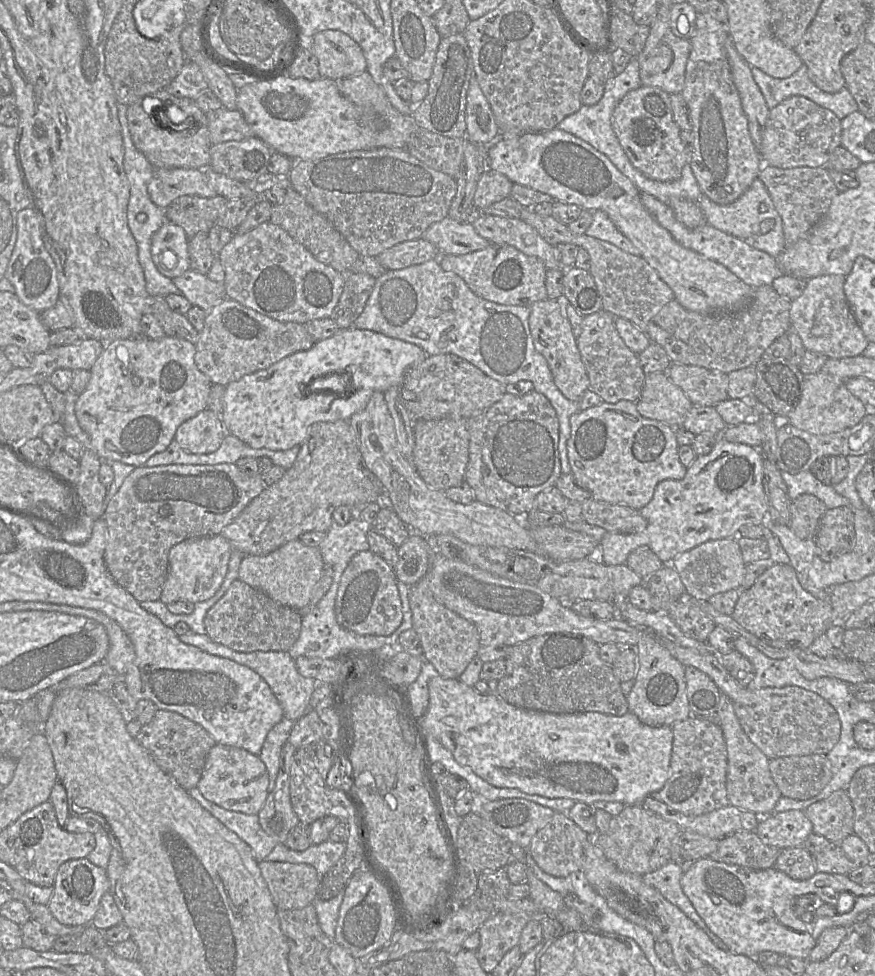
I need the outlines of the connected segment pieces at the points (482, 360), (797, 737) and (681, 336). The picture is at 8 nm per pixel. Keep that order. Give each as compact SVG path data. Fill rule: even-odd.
M431 259L378 276L364 310L353 325L415 344L427 355L454 354L504 386L530 381L533 389L543 394L556 411L561 474L568 474L571 473L567 454L570 417L579 406L563 396L554 383L546 359L536 351L529 316L530 306L501 305L478 297L461 277L443 270L439 259Z
M658 637L663 646L685 667L693 666L707 674L727 695L749 739L771 760L796 755L828 754L840 738L841 722L835 708L819 694L799 686L749 689L740 685L715 653L702 654Z
M771 285L756 287L749 304L739 311L721 314L703 314L683 308L675 299L666 304L648 323L646 335L660 345L672 363L715 369L730 373L753 366L766 349L790 328L791 301L779 295Z

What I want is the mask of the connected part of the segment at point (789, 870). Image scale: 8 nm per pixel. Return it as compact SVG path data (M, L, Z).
M803 846L783 849L774 867L794 880L808 880L816 874L814 856Z

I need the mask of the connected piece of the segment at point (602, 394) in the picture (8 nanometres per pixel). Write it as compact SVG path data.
M602 309L583 316L582 331L576 339L577 347L589 378L589 389L596 393L602 402L636 402L642 392L645 373L640 366L638 355L631 351L619 336L614 320L614 316Z

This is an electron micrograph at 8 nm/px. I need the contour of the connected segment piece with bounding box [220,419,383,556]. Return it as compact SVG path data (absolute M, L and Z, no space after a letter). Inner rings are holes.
M349 420L317 422L310 426L294 464L283 477L255 497L233 522L222 529L220 535L229 541L233 550L244 556L267 555L285 543L299 539L304 533L327 532L333 523L332 514L339 506L363 508L382 498L382 485L365 466Z

